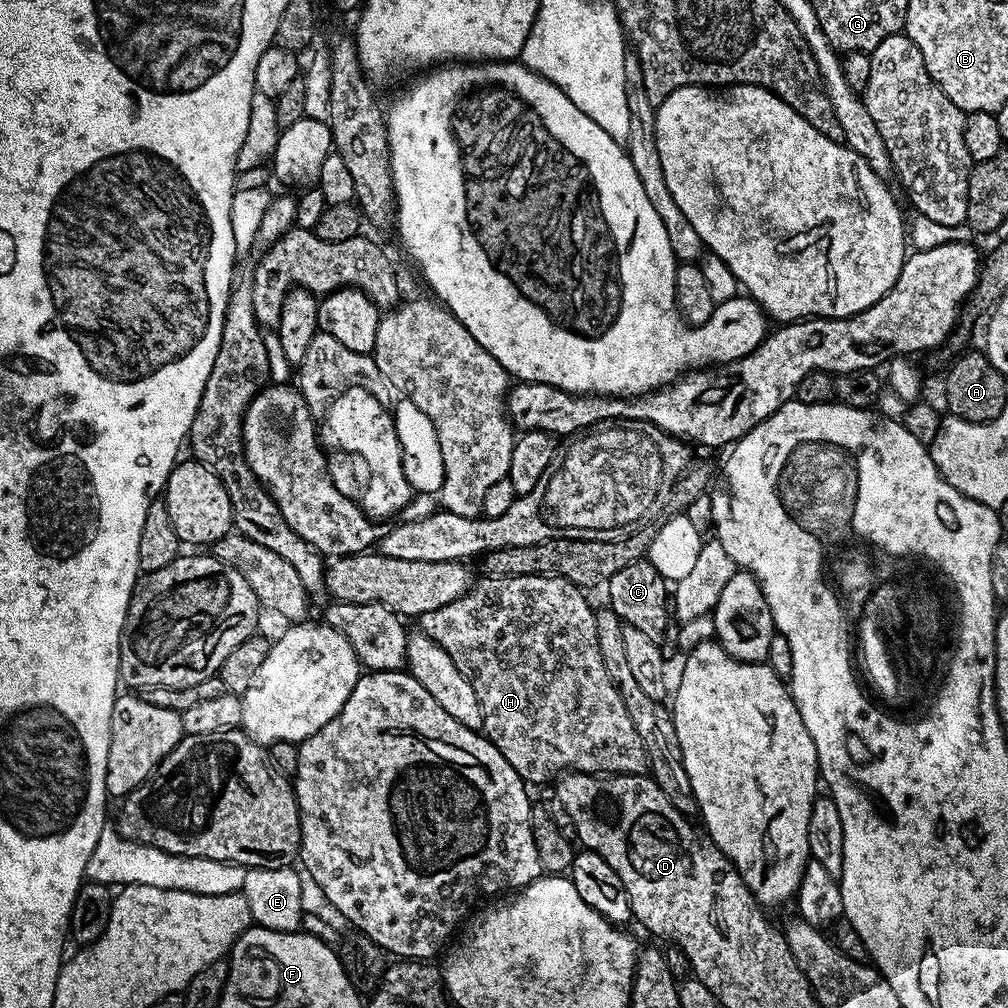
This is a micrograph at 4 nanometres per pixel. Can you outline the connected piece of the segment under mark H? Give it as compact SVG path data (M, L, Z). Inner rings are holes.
M494 576L484 578L481 584L480 581L473 583L462 598L446 602L446 606L438 606L438 610L430 610L418 620L419 631L424 632L434 642L438 642L438 646L442 646L446 654L450 654L450 662L454 662L454 666L458 666L460 673L474 686L474 694L478 694L478 702L484 715L483 735L488 737L489 742L500 751L502 758L506 758L506 762L510 762L510 766L514 766L514 770L529 785L540 784L548 779L551 781L557 774L569 770L593 774L643 776L650 768L644 739L638 734L610 674L606 674L602 650L598 650L598 630L593 605L588 605L587 598L580 592L583 591L563 576Z

